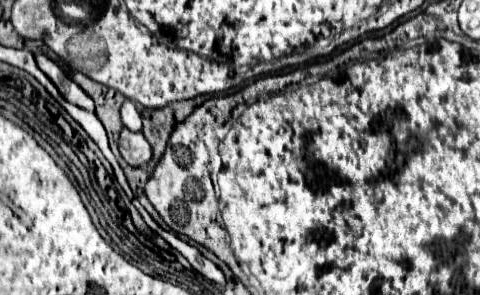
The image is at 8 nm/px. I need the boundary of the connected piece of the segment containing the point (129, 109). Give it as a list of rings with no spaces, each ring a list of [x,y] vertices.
[[[125,100],[125,102],[123,102],[121,120],[123,120],[123,124],[125,124],[131,132],[141,132],[141,114],[137,112],[137,108],[135,108],[135,104],[133,104],[131,100]]]

